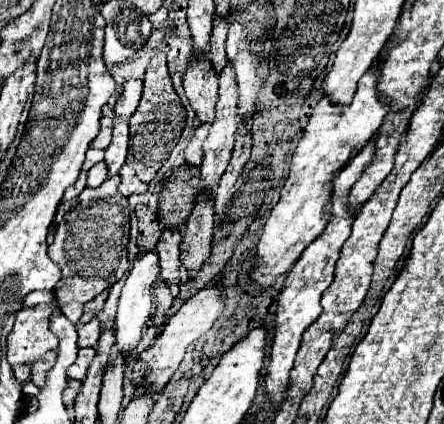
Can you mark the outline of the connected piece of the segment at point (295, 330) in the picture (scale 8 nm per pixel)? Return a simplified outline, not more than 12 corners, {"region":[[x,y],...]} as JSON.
{"region":[[374,140],[336,176],[332,216],[302,252],[278,296],[266,392],[286,400],[304,330],[354,218],[350,186],[374,158]]}

